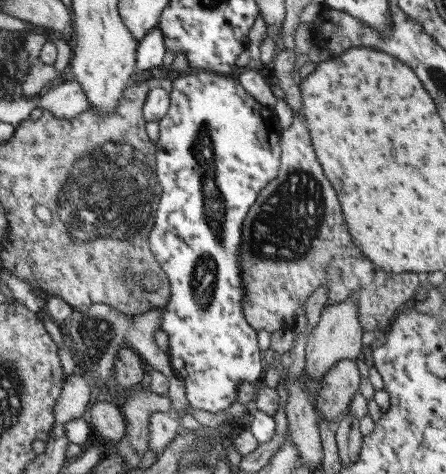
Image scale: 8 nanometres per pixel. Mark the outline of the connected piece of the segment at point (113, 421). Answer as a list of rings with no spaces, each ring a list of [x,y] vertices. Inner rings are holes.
[[[97,401],[90,408],[90,426],[110,445],[116,445],[126,435],[126,420],[118,406]]]

